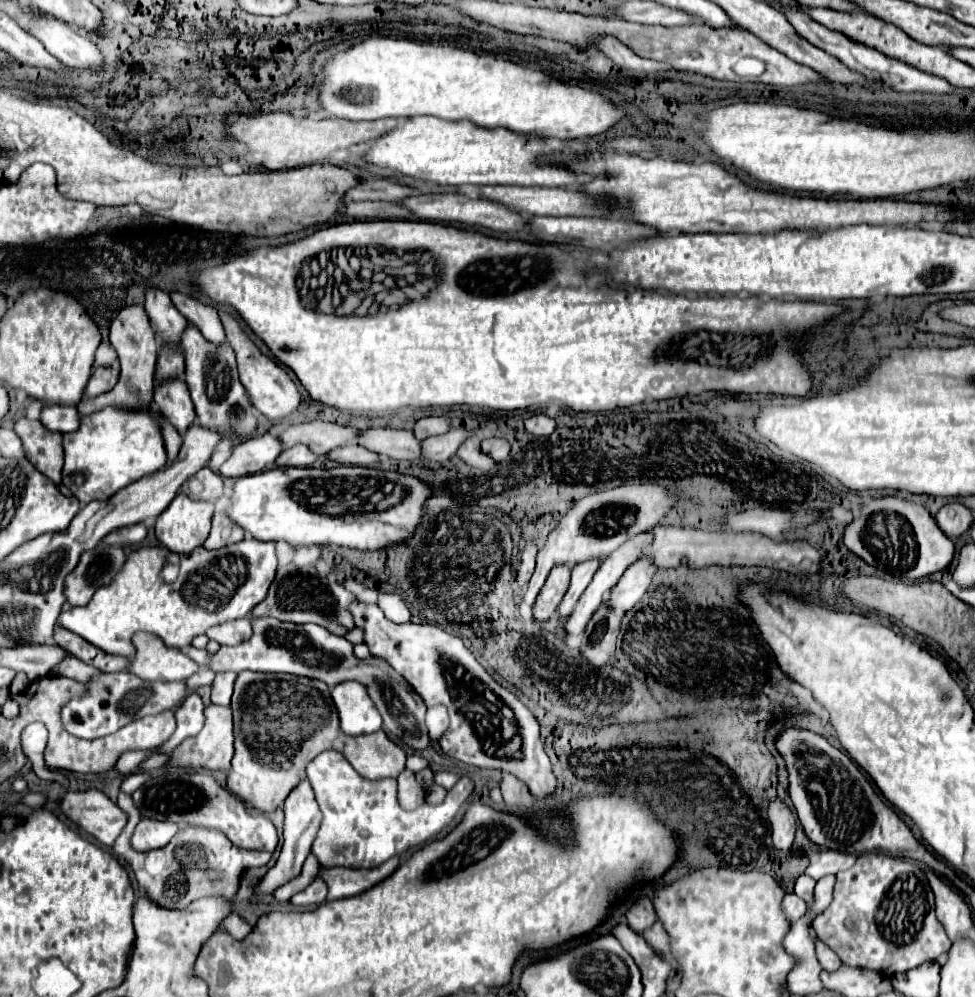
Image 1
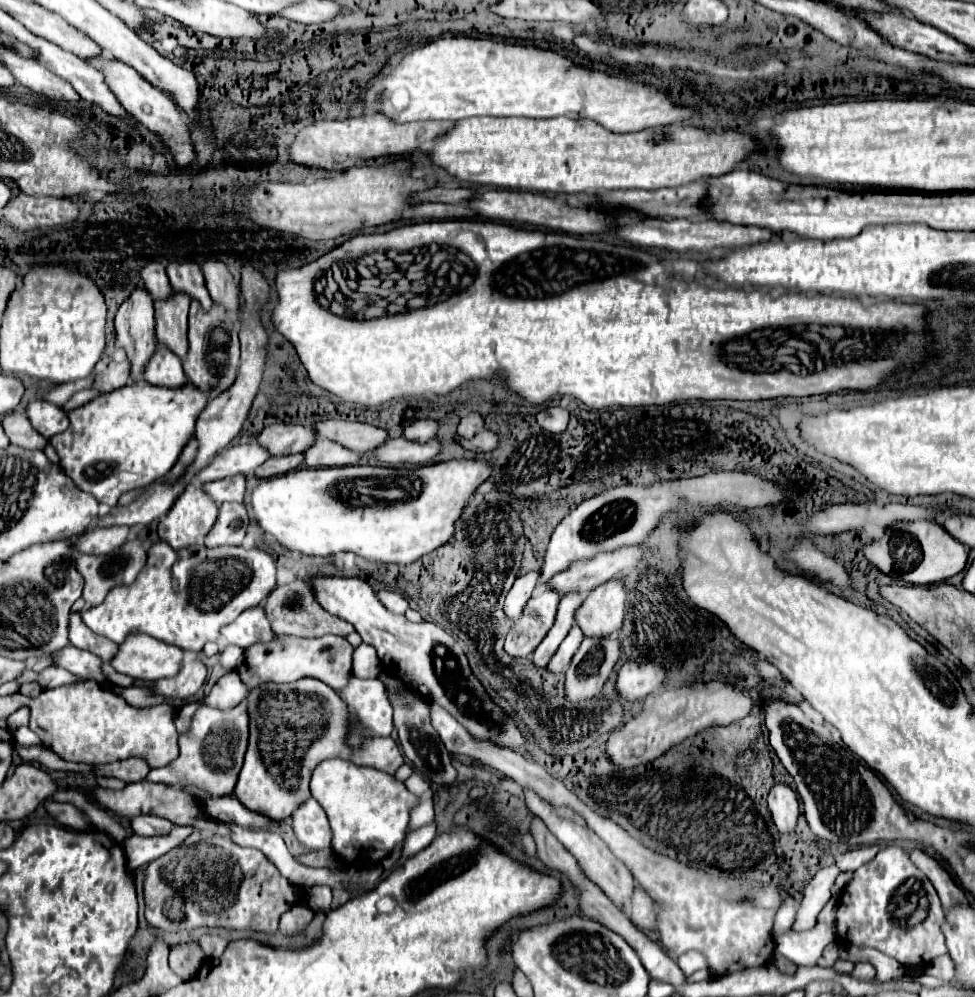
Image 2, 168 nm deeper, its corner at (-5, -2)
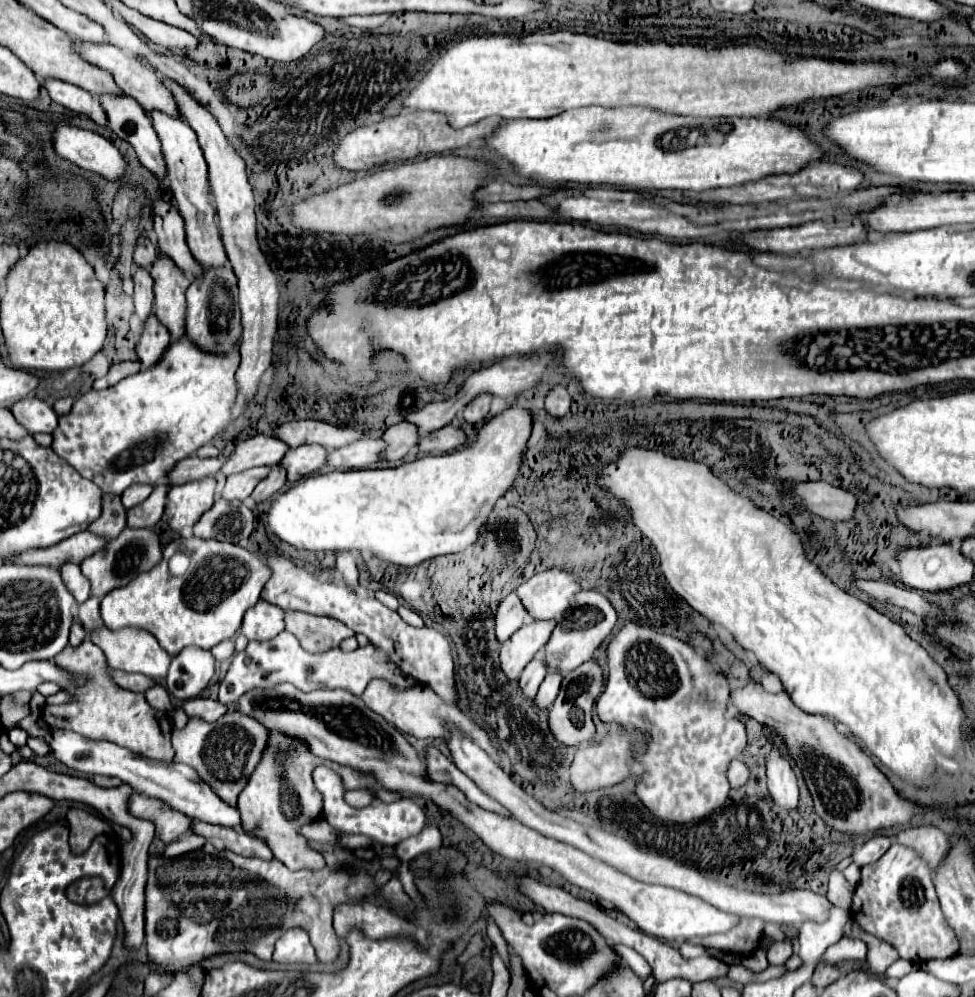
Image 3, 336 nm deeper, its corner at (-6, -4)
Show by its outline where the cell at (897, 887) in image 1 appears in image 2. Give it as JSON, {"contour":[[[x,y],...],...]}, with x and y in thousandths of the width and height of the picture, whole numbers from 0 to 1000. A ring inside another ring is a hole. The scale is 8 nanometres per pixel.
{"contour":[[[915,847],[915,849],[907,849],[892,865],[888,865],[888,869],[882,869],[882,873],[876,875],[876,881],[866,889],[855,931],[859,943],[866,943],[874,949],[898,951],[915,959],[929,971],[950,971],[960,959],[972,955],[966,937],[968,923],[970,919],[964,909],[964,901],[958,889],[952,885],[950,877],[935,867],[933,859],[923,849]]]}

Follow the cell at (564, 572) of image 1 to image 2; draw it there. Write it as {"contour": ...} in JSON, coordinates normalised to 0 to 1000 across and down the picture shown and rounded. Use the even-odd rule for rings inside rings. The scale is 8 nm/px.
{"contour":[[[560,590],[556,596],[546,598],[537,608],[535,620],[523,630],[517,652],[523,658],[544,658],[566,630],[572,604],[574,596],[568,590]]]}

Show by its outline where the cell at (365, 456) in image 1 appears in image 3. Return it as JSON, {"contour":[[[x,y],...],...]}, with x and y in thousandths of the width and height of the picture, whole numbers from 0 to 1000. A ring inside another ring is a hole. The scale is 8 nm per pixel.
{"contour":[[[317,445],[296,451],[294,457],[290,457],[290,461],[286,463],[286,467],[294,473],[294,483],[301,485],[331,469],[333,463],[335,463],[335,451],[325,445]]]}

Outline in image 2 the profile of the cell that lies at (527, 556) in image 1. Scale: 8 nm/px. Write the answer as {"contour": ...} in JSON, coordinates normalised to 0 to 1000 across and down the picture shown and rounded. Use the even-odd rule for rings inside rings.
{"contour":[[[539,574],[539,576],[529,580],[529,584],[527,584],[527,588],[521,594],[519,604],[517,604],[517,614],[521,616],[521,620],[529,622],[535,616],[542,600],[546,598],[550,582],[552,582],[552,574]]]}

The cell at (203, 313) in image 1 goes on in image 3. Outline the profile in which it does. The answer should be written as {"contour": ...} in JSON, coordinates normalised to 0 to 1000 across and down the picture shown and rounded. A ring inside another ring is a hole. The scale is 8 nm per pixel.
{"contour":[[[163,199],[163,201],[157,201],[155,213],[157,213],[159,235],[161,235],[165,253],[175,257],[190,275],[204,279],[208,269],[200,263],[200,259],[196,257],[196,253],[192,249],[190,227],[188,227],[188,219],[184,217],[182,209]]]}

